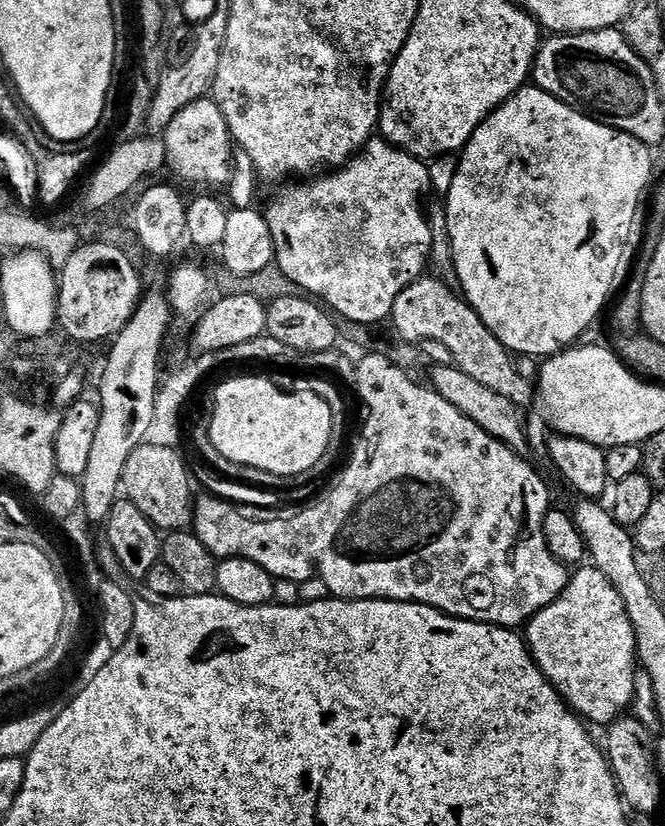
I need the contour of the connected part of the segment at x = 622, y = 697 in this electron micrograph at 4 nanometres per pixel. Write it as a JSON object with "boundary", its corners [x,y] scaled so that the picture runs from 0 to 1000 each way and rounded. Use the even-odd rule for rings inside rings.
{"boundary":[[[895,685],[878,686],[868,686],[856,696],[854,707],[842,722],[800,745],[791,757],[791,778],[802,801],[848,844],[854,856],[892,878],[913,879],[950,856],[953,821],[959,810],[953,758],[917,700],[911,700],[911,695]]]}

